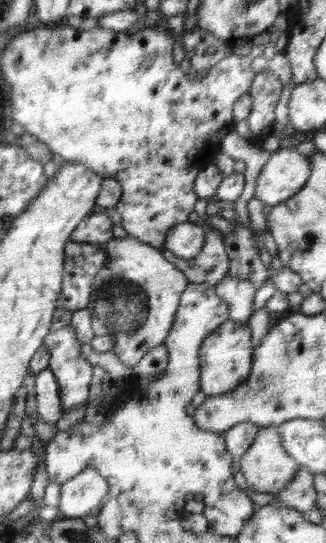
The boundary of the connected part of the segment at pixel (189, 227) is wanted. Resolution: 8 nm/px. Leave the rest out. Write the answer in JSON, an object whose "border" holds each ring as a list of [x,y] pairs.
{"border":[[[199,222],[180,223],[168,231],[165,247],[178,257],[192,259],[205,245],[205,233]]]}

